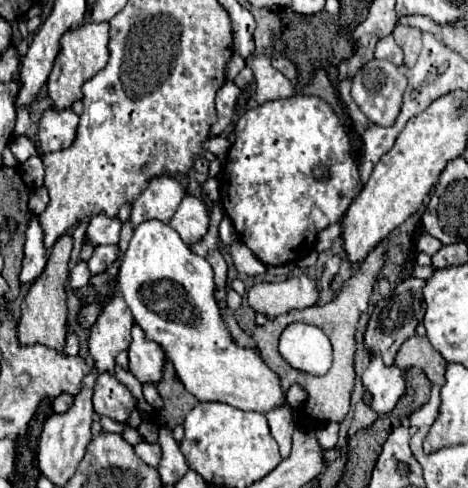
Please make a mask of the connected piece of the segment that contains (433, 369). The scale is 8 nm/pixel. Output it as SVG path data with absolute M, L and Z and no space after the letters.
M413 336L403 342L395 356L395 366L403 372L417 366L425 372L431 386L443 386L445 384L445 358L433 350L431 342L425 336Z

